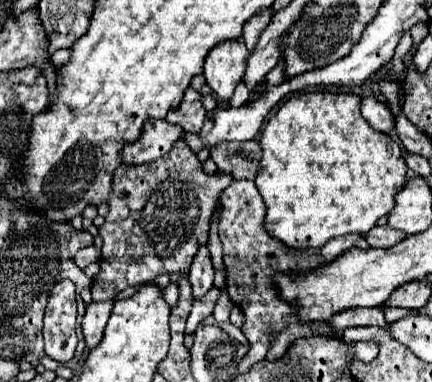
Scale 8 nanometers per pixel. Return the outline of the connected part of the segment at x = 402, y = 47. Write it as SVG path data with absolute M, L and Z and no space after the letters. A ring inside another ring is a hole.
M404 32L397 44L395 54L392 59L391 76L394 79L399 78L401 70L404 69L404 58L412 47L412 38L410 32Z

